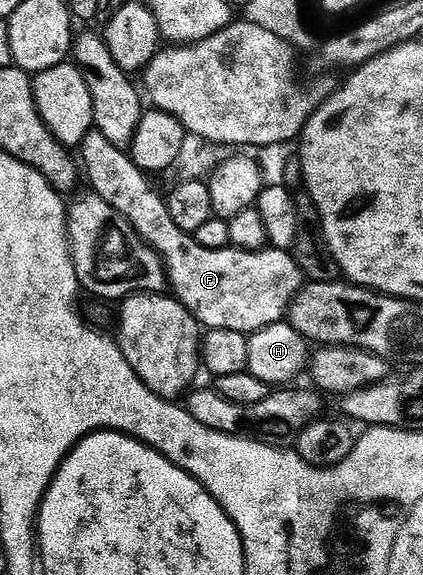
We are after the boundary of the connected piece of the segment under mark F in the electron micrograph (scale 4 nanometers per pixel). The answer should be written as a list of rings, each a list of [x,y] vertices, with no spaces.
[[[95,131],[88,133],[86,139],[78,147],[78,153],[84,160],[82,173],[88,176],[91,192],[96,193],[118,212],[124,216],[133,231],[157,254],[167,274],[167,284],[177,301],[185,306],[196,317],[205,330],[225,329],[226,331],[238,331],[245,335],[259,332],[276,322],[285,320],[288,306],[296,298],[306,278],[301,273],[298,262],[291,252],[283,249],[265,247],[262,249],[238,249],[229,247],[226,249],[207,249],[197,243],[195,236],[182,227],[174,224],[170,219],[167,200],[160,197],[152,190],[149,178],[137,165],[132,162],[131,156],[121,146],[110,143],[106,135]]]

